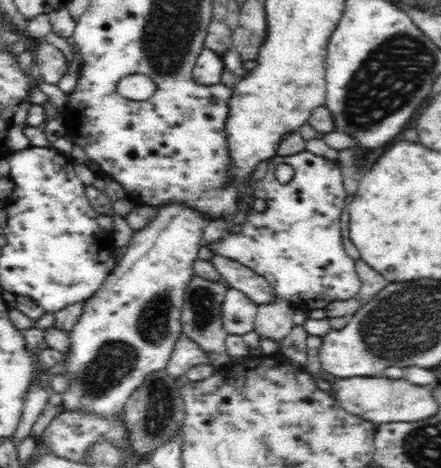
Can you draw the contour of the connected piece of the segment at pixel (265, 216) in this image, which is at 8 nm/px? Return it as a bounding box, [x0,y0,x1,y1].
[209,151,361,310]

